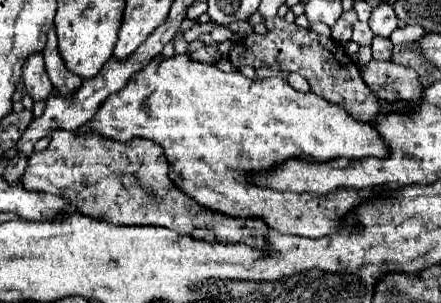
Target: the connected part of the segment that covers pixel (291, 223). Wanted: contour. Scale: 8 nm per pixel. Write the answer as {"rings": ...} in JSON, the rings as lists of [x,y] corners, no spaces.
{"rings":[[[175,54],[171,58],[165,58],[165,56],[155,56],[147,66],[143,66],[137,74],[131,76],[131,80],[127,82],[127,86],[123,90],[119,90],[117,94],[111,94],[101,106],[99,110],[95,112],[93,120],[87,122],[77,131],[77,134],[86,134],[87,132],[95,132],[95,134],[101,134],[101,136],[107,136],[107,138],[113,138],[113,140],[121,140],[121,142],[127,142],[135,136],[139,138],[147,138],[147,140],[153,140],[157,142],[163,152],[165,152],[165,158],[169,162],[169,178],[175,182],[175,186],[179,190],[183,190],[185,194],[189,194],[195,202],[199,202],[199,206],[207,206],[211,210],[217,210],[217,212],[223,212],[227,216],[263,216],[265,224],[283,232],[283,234],[299,234],[299,236],[311,236],[311,238],[319,238],[319,236],[327,236],[331,232],[335,232],[337,226],[343,224],[343,216],[355,208],[357,204],[361,204],[363,200],[367,200],[373,190],[337,190],[333,194],[327,194],[327,196],[317,196],[317,194],[293,194],[293,192],[275,192],[275,190],[267,190],[267,188],[257,188],[253,184],[247,182],[247,176],[249,172],[259,172],[259,170],[267,170],[267,168],[273,168],[277,164],[281,164],[283,160],[287,158],[305,158],[305,160],[311,160],[311,162],[325,162],[325,160],[331,160],[331,158],[367,158],[367,156],[377,156],[377,158],[385,158],[387,156],[387,146],[383,144],[383,140],[379,138],[379,134],[375,132],[375,128],[369,124],[369,122],[359,122],[355,120],[353,116],[349,116],[343,108],[319,98],[317,94],[311,94],[311,92],[299,92],[295,88],[289,86],[289,82],[285,78],[263,78],[263,80],[249,80],[245,78],[243,74],[239,72],[223,72],[219,68],[215,68],[213,64],[205,64],[205,62],[197,62],[193,60],[189,54]]]}

